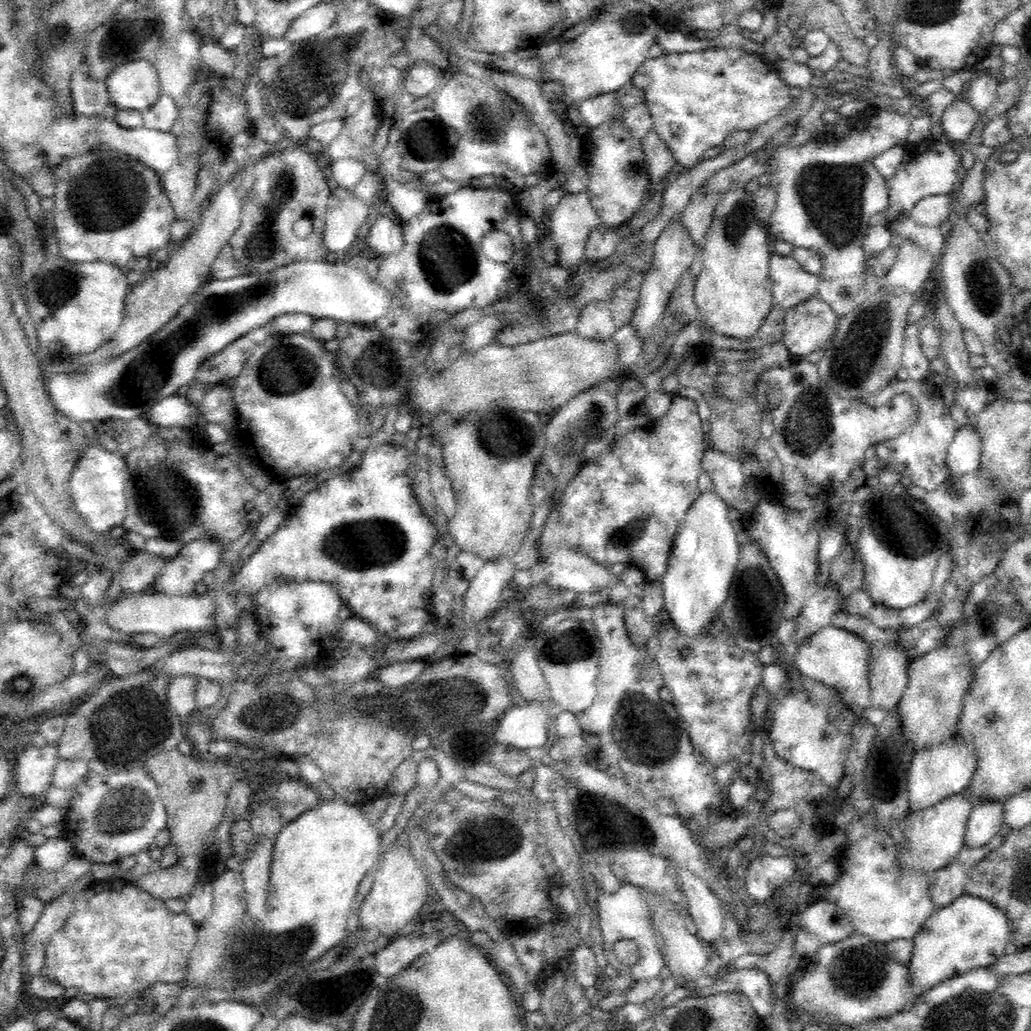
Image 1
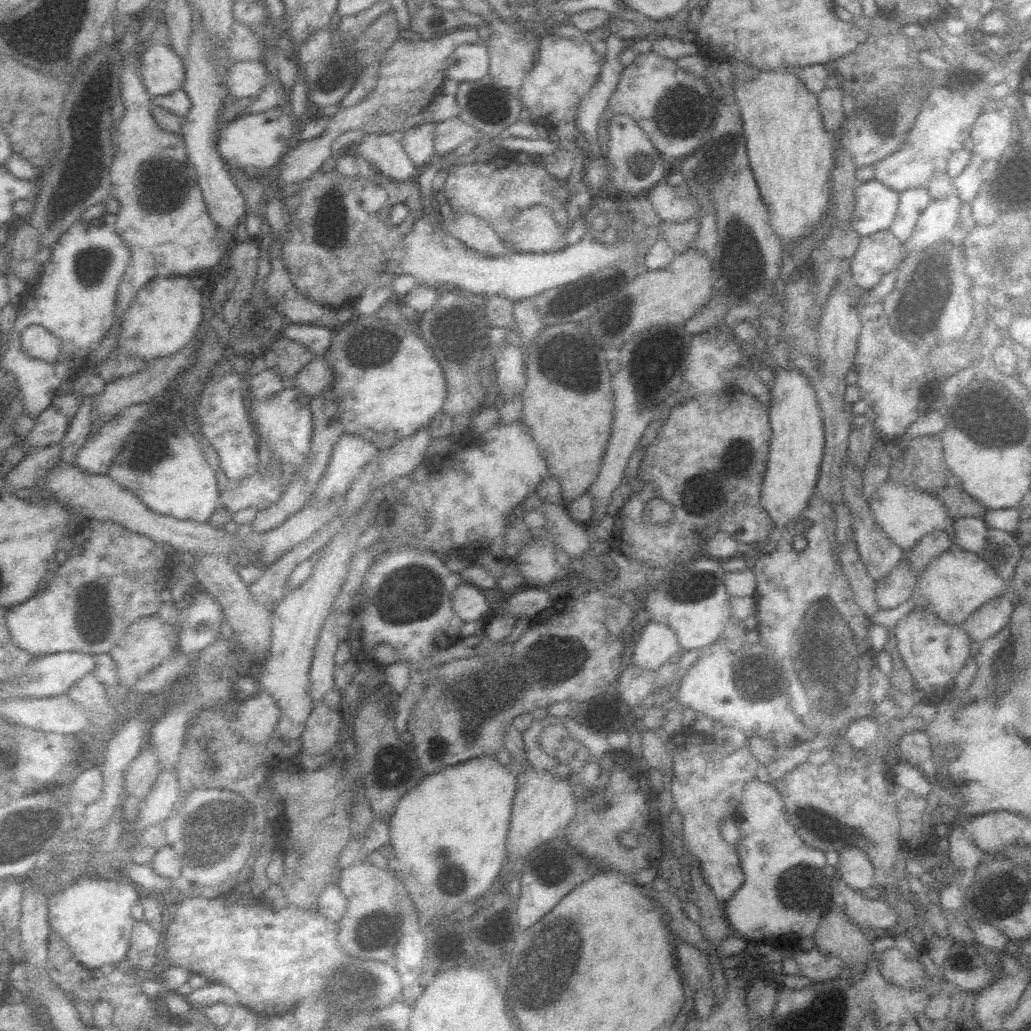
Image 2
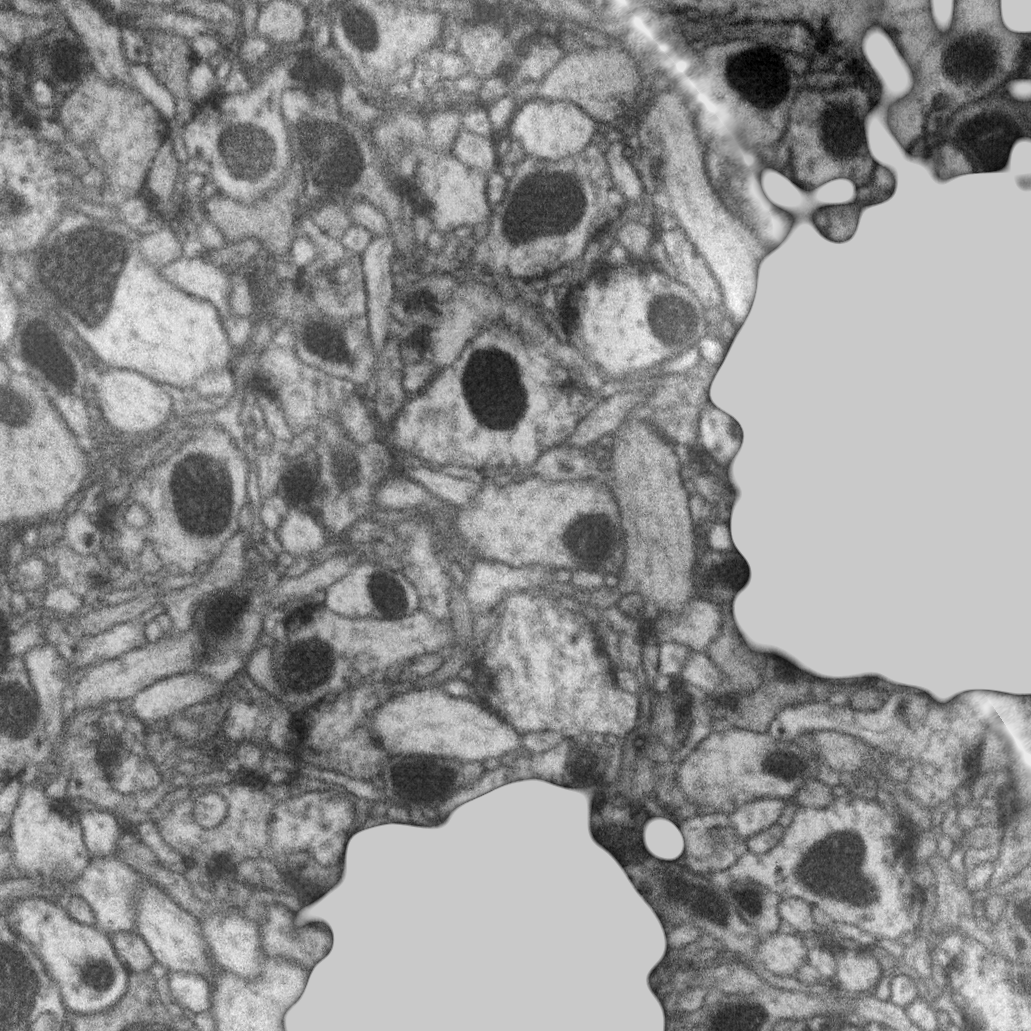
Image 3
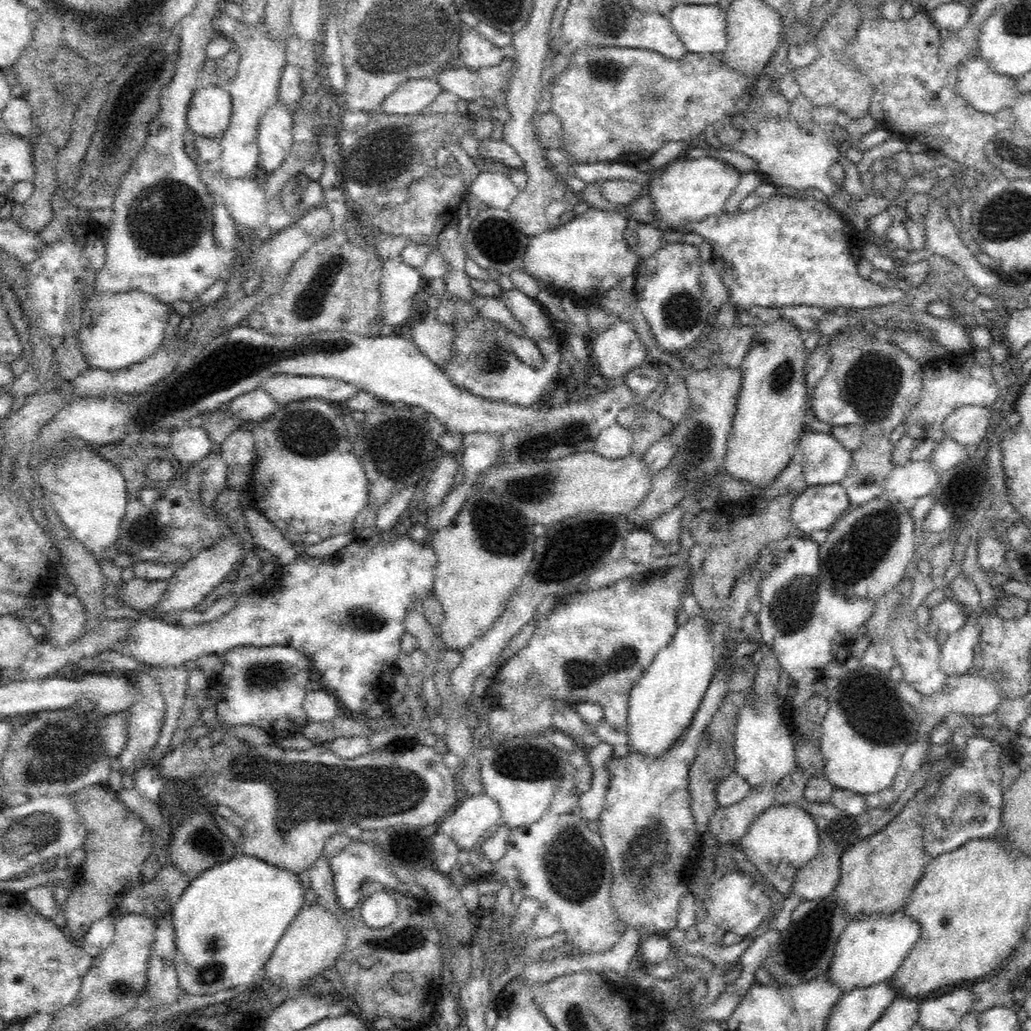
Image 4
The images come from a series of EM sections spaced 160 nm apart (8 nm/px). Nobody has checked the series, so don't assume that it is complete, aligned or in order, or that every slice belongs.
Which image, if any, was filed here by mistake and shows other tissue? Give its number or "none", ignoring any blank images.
none

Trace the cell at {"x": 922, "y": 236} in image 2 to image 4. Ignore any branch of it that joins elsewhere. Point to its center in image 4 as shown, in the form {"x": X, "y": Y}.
{"x": 916, "y": 479}

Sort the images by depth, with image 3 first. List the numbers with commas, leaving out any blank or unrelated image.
3, 1, 4, 2

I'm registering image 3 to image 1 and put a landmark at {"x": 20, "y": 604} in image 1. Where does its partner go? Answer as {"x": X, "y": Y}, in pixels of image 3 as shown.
{"x": 449, "y": 46}

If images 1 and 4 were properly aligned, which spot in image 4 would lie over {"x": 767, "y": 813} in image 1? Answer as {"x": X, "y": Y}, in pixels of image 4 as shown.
{"x": 676, "y": 970}

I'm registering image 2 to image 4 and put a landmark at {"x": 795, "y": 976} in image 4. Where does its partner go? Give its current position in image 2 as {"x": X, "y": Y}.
{"x": 1002, "y": 707}

